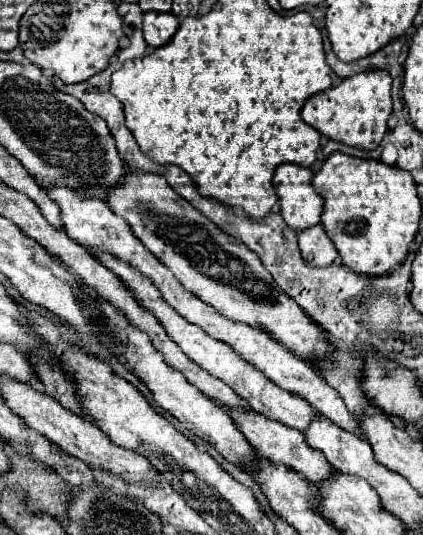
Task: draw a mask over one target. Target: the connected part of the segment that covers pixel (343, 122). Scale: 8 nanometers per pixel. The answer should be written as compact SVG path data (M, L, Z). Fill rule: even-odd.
M371 69L365 73L359 73L351 79L345 79L341 85L331 87L319 95L313 95L303 111L301 117L305 123L309 123L313 129L317 129L321 135L357 147L357 149L377 149L381 139L387 133L387 119L393 111L391 101L391 75L381 69Z

